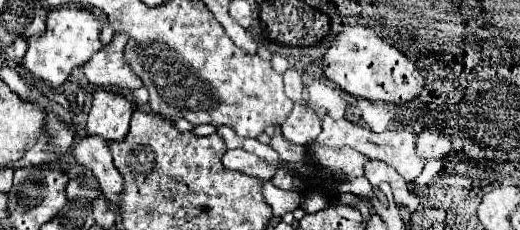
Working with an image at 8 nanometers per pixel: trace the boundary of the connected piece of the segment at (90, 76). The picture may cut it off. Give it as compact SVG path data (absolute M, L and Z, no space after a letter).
M127 32L115 34L113 40L83 66L83 72L91 84L129 90L137 90L143 86L141 78L131 70L129 62L123 56L127 36Z

